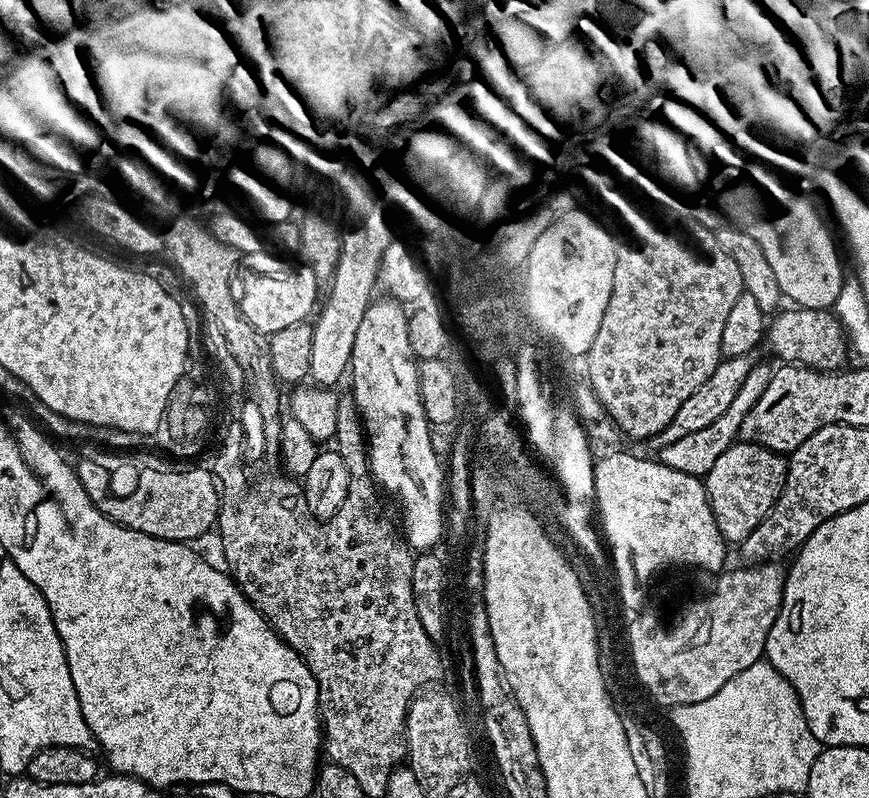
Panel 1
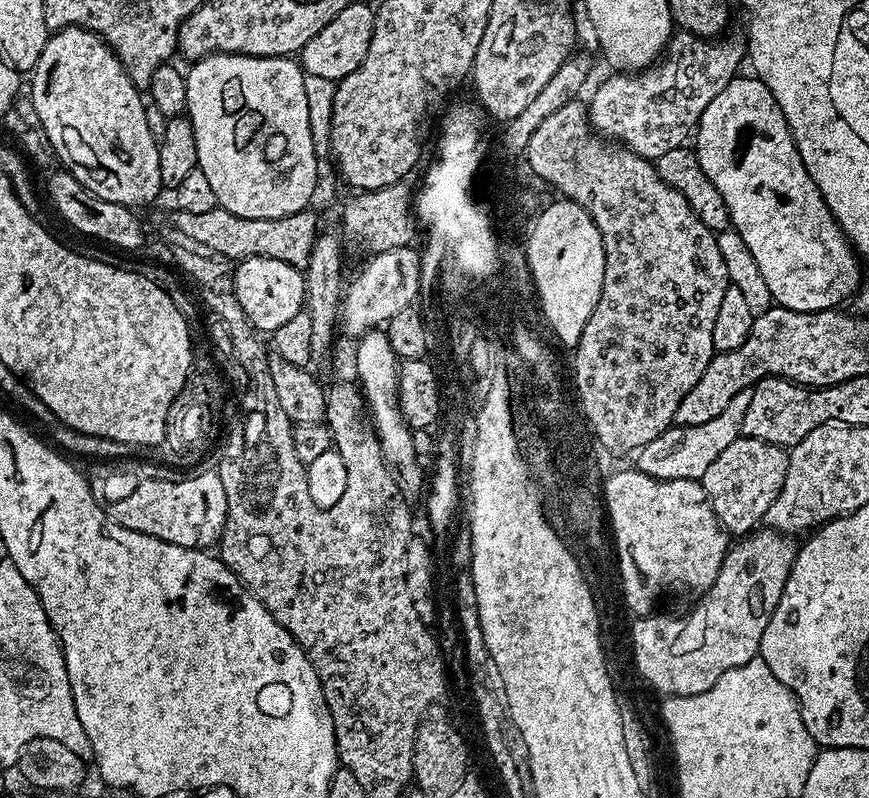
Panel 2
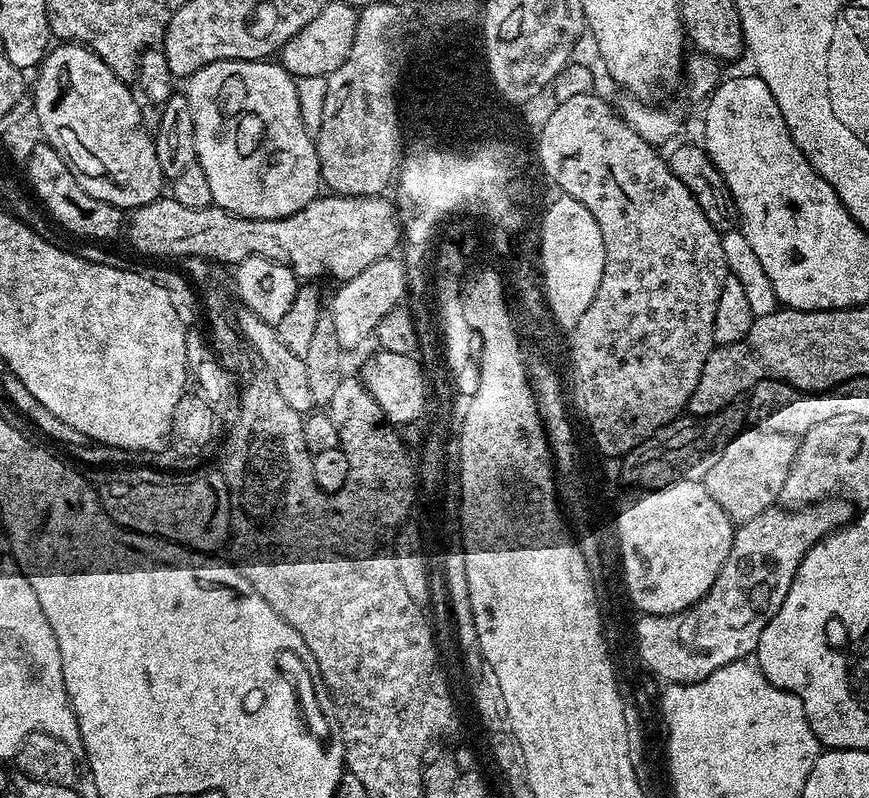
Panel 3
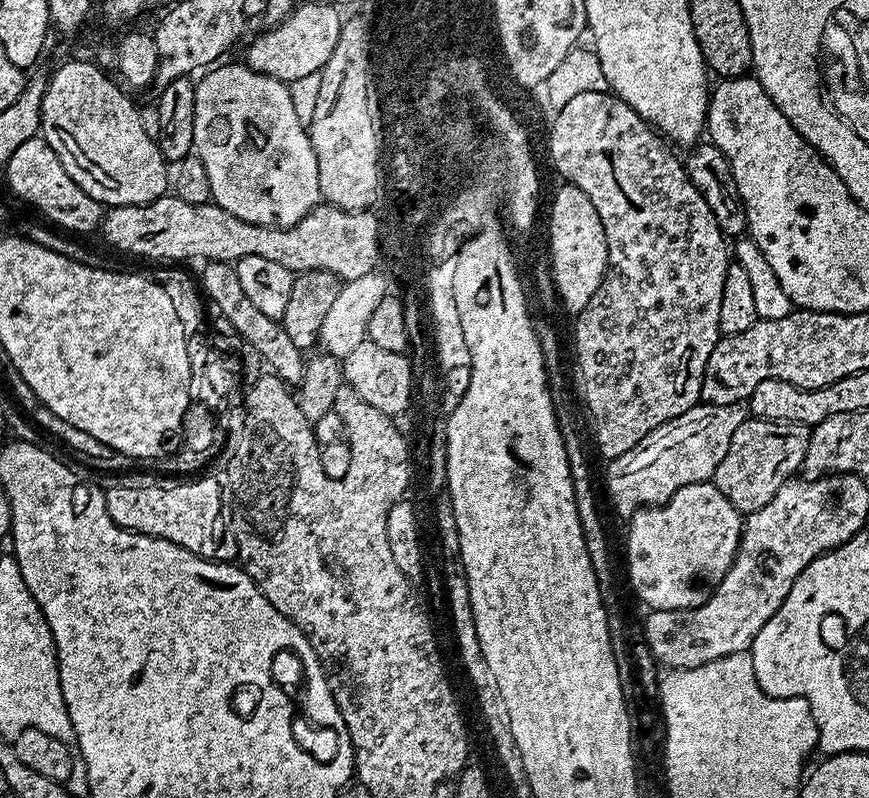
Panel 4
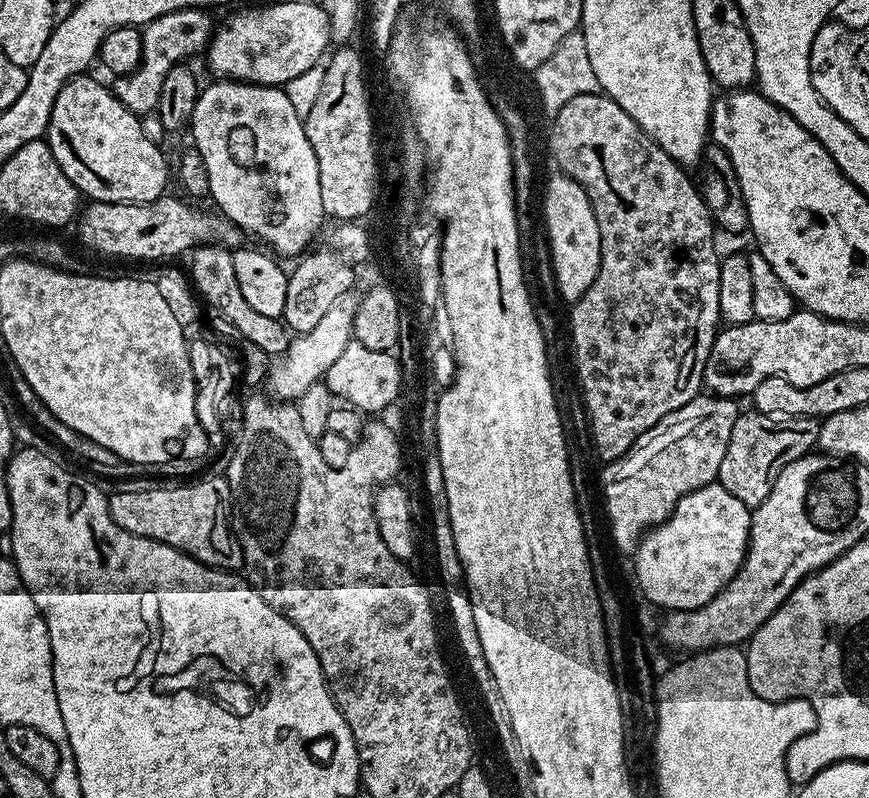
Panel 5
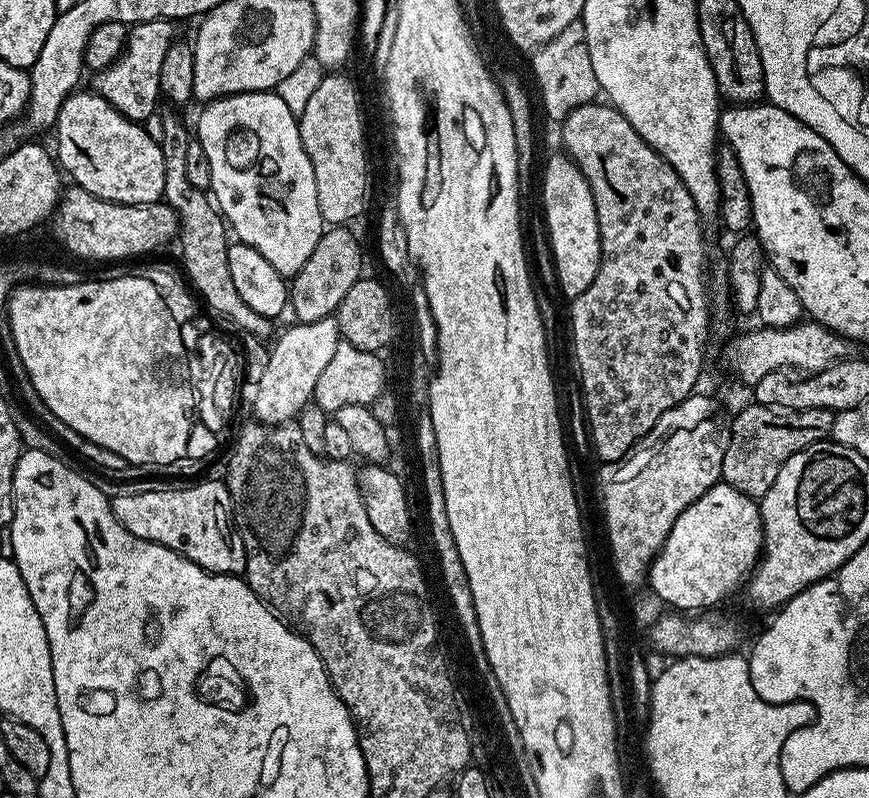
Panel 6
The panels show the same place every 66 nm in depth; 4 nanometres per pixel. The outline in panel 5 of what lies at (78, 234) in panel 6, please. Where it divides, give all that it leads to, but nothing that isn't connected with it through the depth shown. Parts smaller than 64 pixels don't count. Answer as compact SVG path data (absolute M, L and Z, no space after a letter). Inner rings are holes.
M165 194L145 204L111 204L101 200L85 203L78 216L79 243L102 256L118 256L137 262L160 259L168 262L171 256L191 253L193 248L205 244L229 250L241 247L242 233L233 220L215 211L203 212L200 208L191 208L187 199L179 199Z

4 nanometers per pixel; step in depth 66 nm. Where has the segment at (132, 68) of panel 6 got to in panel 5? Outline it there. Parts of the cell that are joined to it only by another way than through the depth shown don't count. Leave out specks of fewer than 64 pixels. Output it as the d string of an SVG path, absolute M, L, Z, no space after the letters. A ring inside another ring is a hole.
M183 8L174 10L170 14L162 14L162 18L152 20L143 25L140 37L142 38L142 54L140 65L126 76L117 76L111 81L112 93L138 117L157 111L160 106L162 82L166 82L166 74L175 64L191 61L191 56L196 56L207 49L214 31L214 23L207 11L202 8Z

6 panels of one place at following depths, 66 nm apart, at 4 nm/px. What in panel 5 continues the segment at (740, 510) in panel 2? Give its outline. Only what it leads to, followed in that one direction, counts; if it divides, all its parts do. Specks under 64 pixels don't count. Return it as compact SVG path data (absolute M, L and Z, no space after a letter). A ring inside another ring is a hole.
M755 410L741 411L740 417L734 422L734 430L730 430L730 446L726 446L726 458L722 458L718 477L719 484L726 490L730 490L730 494L734 494L734 498L738 498L738 502L742 502L750 510L755 510L770 494L778 474L782 474L782 470L786 466L790 466L790 462L807 456L817 447L820 425L821 421L811 416L779 417L767 416Z

